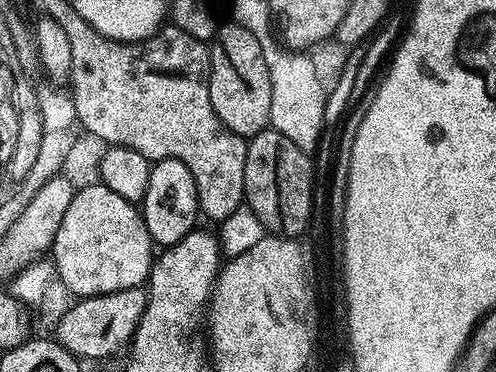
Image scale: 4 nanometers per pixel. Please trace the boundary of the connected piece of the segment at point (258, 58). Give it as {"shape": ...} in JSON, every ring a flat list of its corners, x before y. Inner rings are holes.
{"shape":[[237,22,231,24,220,23,215,39,210,41,211,73,209,74,209,102,213,102,213,110,217,118,233,134,250,138,258,134,262,128,268,127,271,122,271,79,269,78,269,66,265,66,265,54,261,42,245,26]]}

